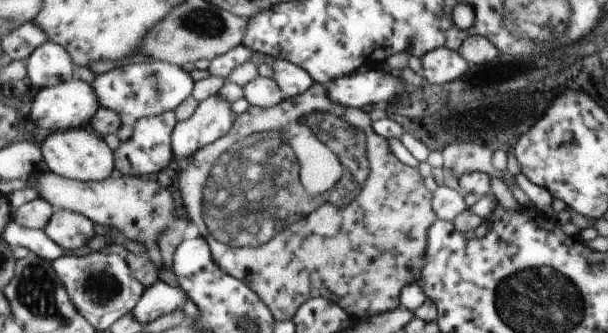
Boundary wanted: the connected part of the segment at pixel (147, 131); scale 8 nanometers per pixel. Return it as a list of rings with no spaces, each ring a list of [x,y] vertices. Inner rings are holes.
[[[174,110],[168,111],[162,116],[151,116],[138,120],[133,127],[133,135],[129,141],[121,142],[114,151],[116,168],[124,176],[140,175],[147,177],[152,173],[160,173],[168,167],[174,159],[173,155],[173,132],[178,126],[178,117]]]

